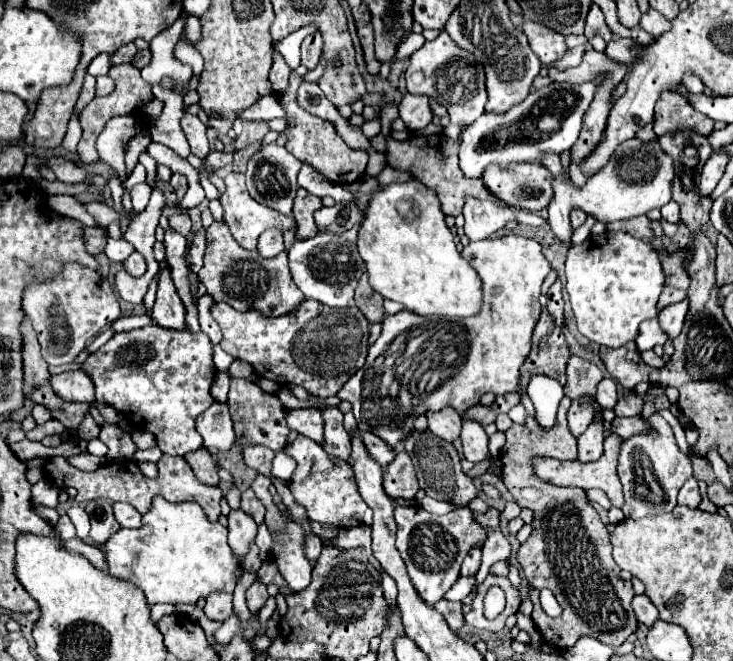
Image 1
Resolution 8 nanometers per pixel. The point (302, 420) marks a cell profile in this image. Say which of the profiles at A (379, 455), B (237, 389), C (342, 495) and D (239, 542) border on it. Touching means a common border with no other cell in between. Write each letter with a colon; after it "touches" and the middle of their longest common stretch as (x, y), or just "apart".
A: apart
B: touches (286, 421)
C: touches (310, 438)
D: apart

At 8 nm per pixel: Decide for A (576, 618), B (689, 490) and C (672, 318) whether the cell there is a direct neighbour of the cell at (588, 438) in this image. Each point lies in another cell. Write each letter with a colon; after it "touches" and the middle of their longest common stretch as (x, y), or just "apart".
A: touches (577, 448)
B: apart
C: apart

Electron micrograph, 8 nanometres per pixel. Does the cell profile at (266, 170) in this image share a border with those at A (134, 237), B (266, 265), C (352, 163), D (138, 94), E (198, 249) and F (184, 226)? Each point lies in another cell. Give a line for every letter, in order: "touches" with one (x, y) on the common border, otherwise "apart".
A: apart
B: apart
C: touches (292, 154)
D: apart
E: apart
F: apart

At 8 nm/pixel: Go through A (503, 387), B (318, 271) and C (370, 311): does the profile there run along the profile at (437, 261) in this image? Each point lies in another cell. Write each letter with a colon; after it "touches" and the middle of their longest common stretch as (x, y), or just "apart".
A: touches (456, 316)
B: touches (360, 256)
C: touches (372, 287)

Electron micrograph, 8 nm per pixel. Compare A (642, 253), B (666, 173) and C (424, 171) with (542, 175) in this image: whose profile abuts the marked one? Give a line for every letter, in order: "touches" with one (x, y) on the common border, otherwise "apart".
A: apart
B: touches (552, 182)
C: touches (490, 190)

